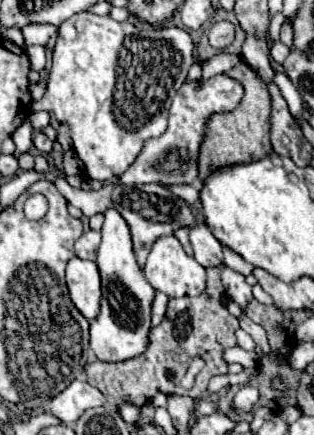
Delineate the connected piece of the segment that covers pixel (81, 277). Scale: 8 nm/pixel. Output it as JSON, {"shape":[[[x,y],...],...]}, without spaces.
{"shape":[[[72,257],[66,267],[66,283],[70,299],[86,319],[94,319],[100,311],[100,271],[94,261]]]}

